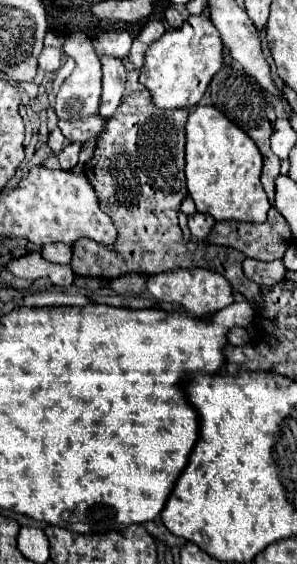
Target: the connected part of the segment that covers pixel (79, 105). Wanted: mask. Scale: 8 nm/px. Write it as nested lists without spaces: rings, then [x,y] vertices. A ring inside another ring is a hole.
[[[73,33],[65,39],[65,55],[71,55],[75,59],[73,73],[61,83],[61,89],[57,93],[55,101],[55,113],[59,119],[79,119],[99,113],[99,99],[101,99],[101,61],[93,51],[91,39],[85,33]]]

